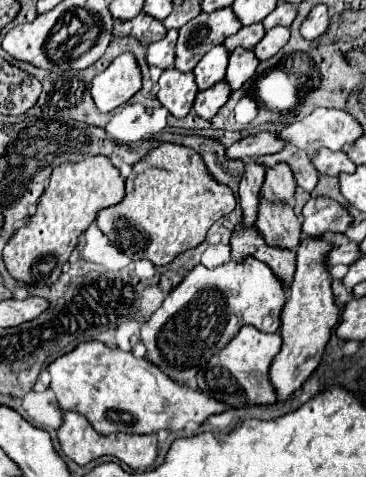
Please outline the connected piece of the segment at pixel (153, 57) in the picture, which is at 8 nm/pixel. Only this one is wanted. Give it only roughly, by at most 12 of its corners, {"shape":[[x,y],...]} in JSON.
{"shape":[[179,30],[147,48],[147,64],[171,68]]}

